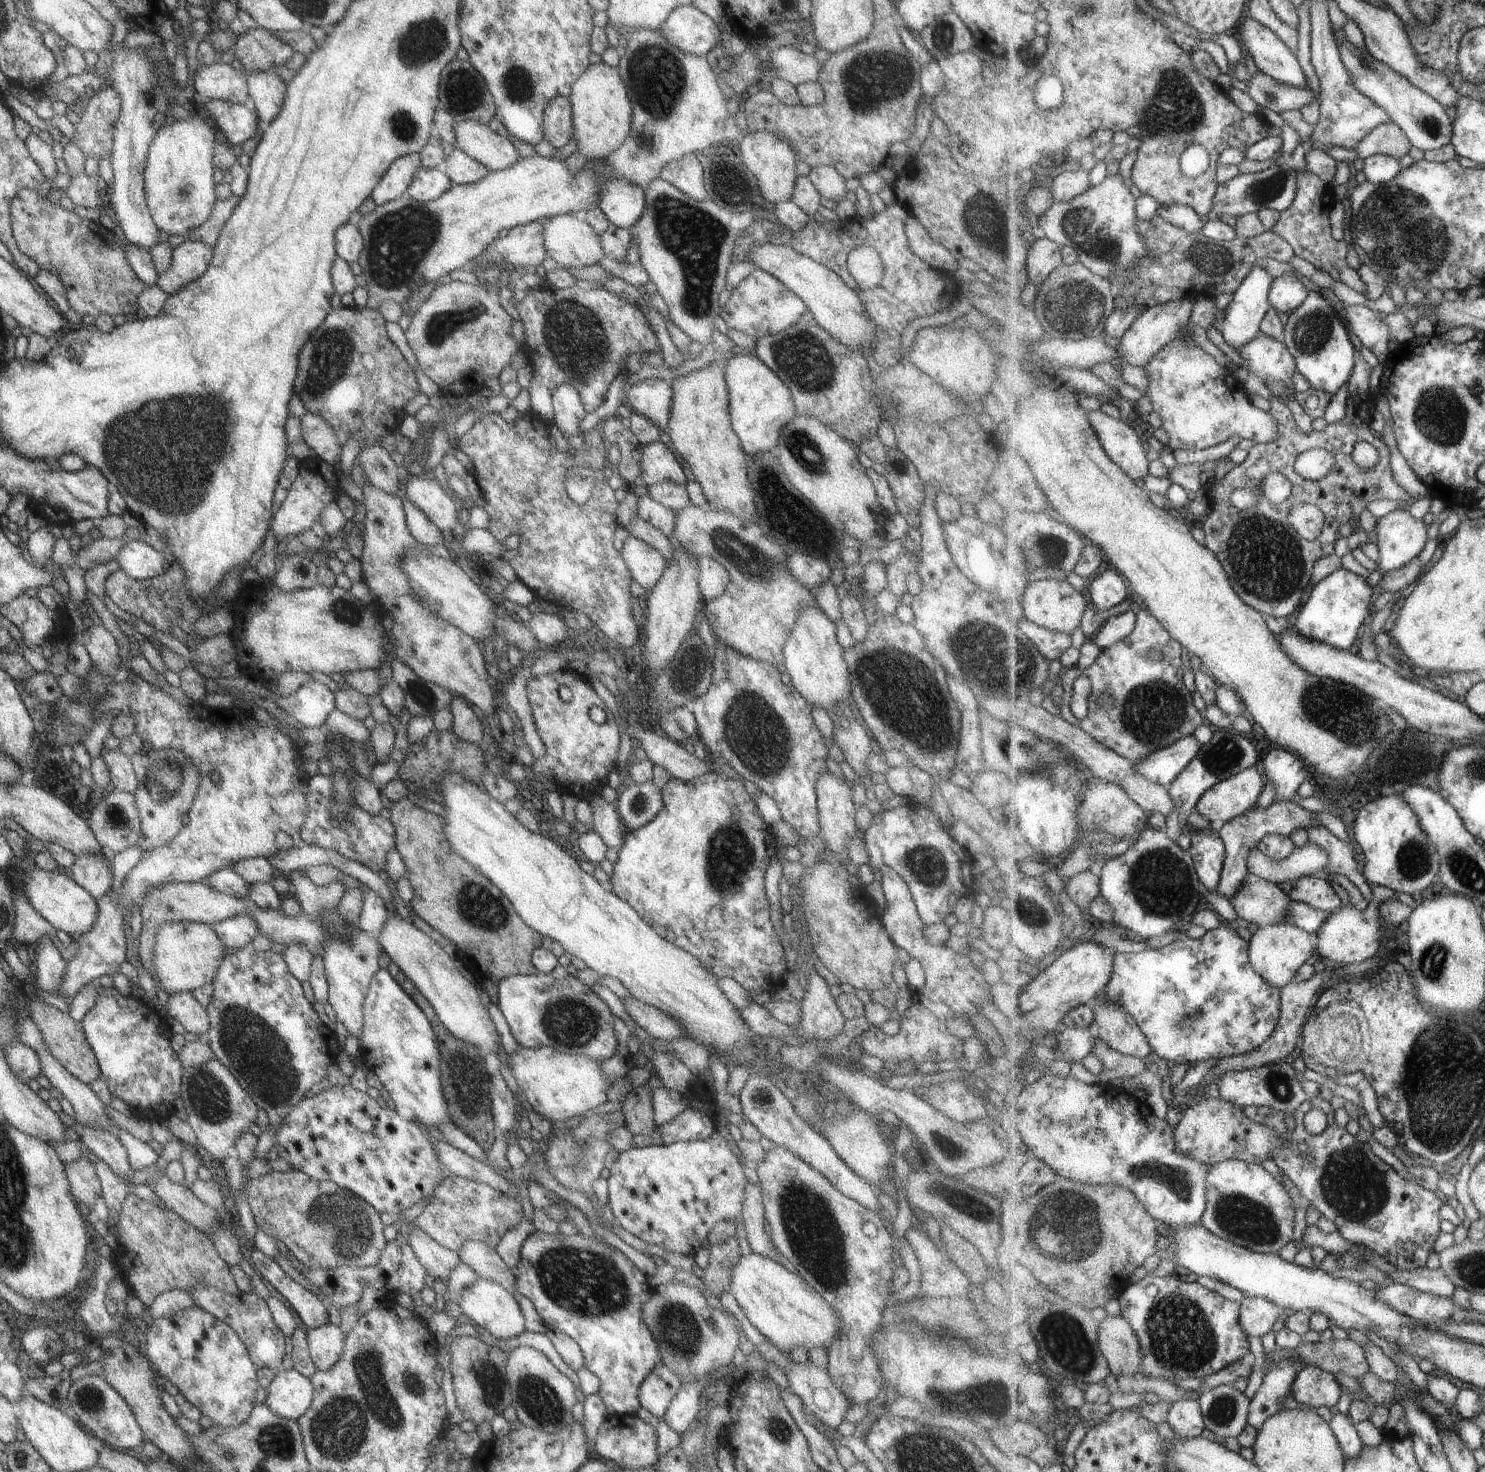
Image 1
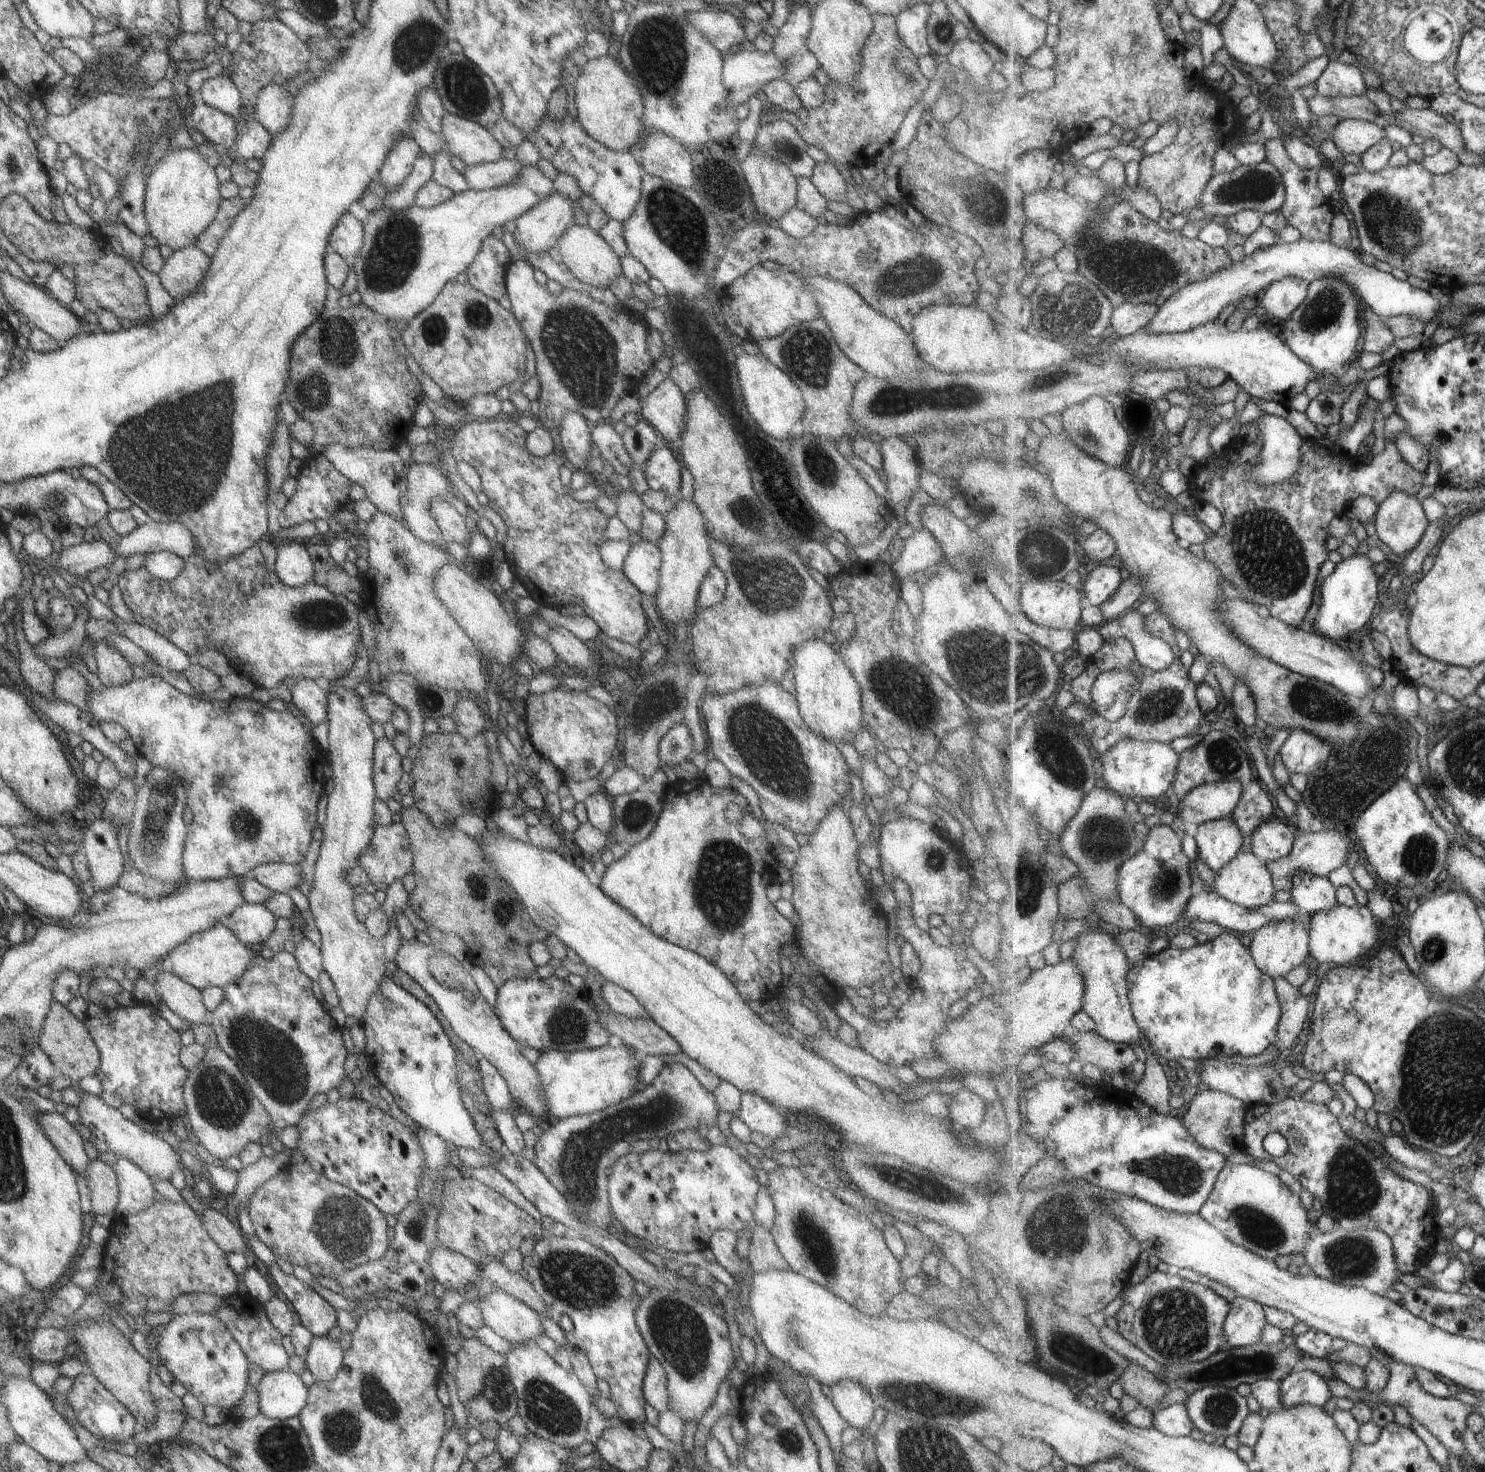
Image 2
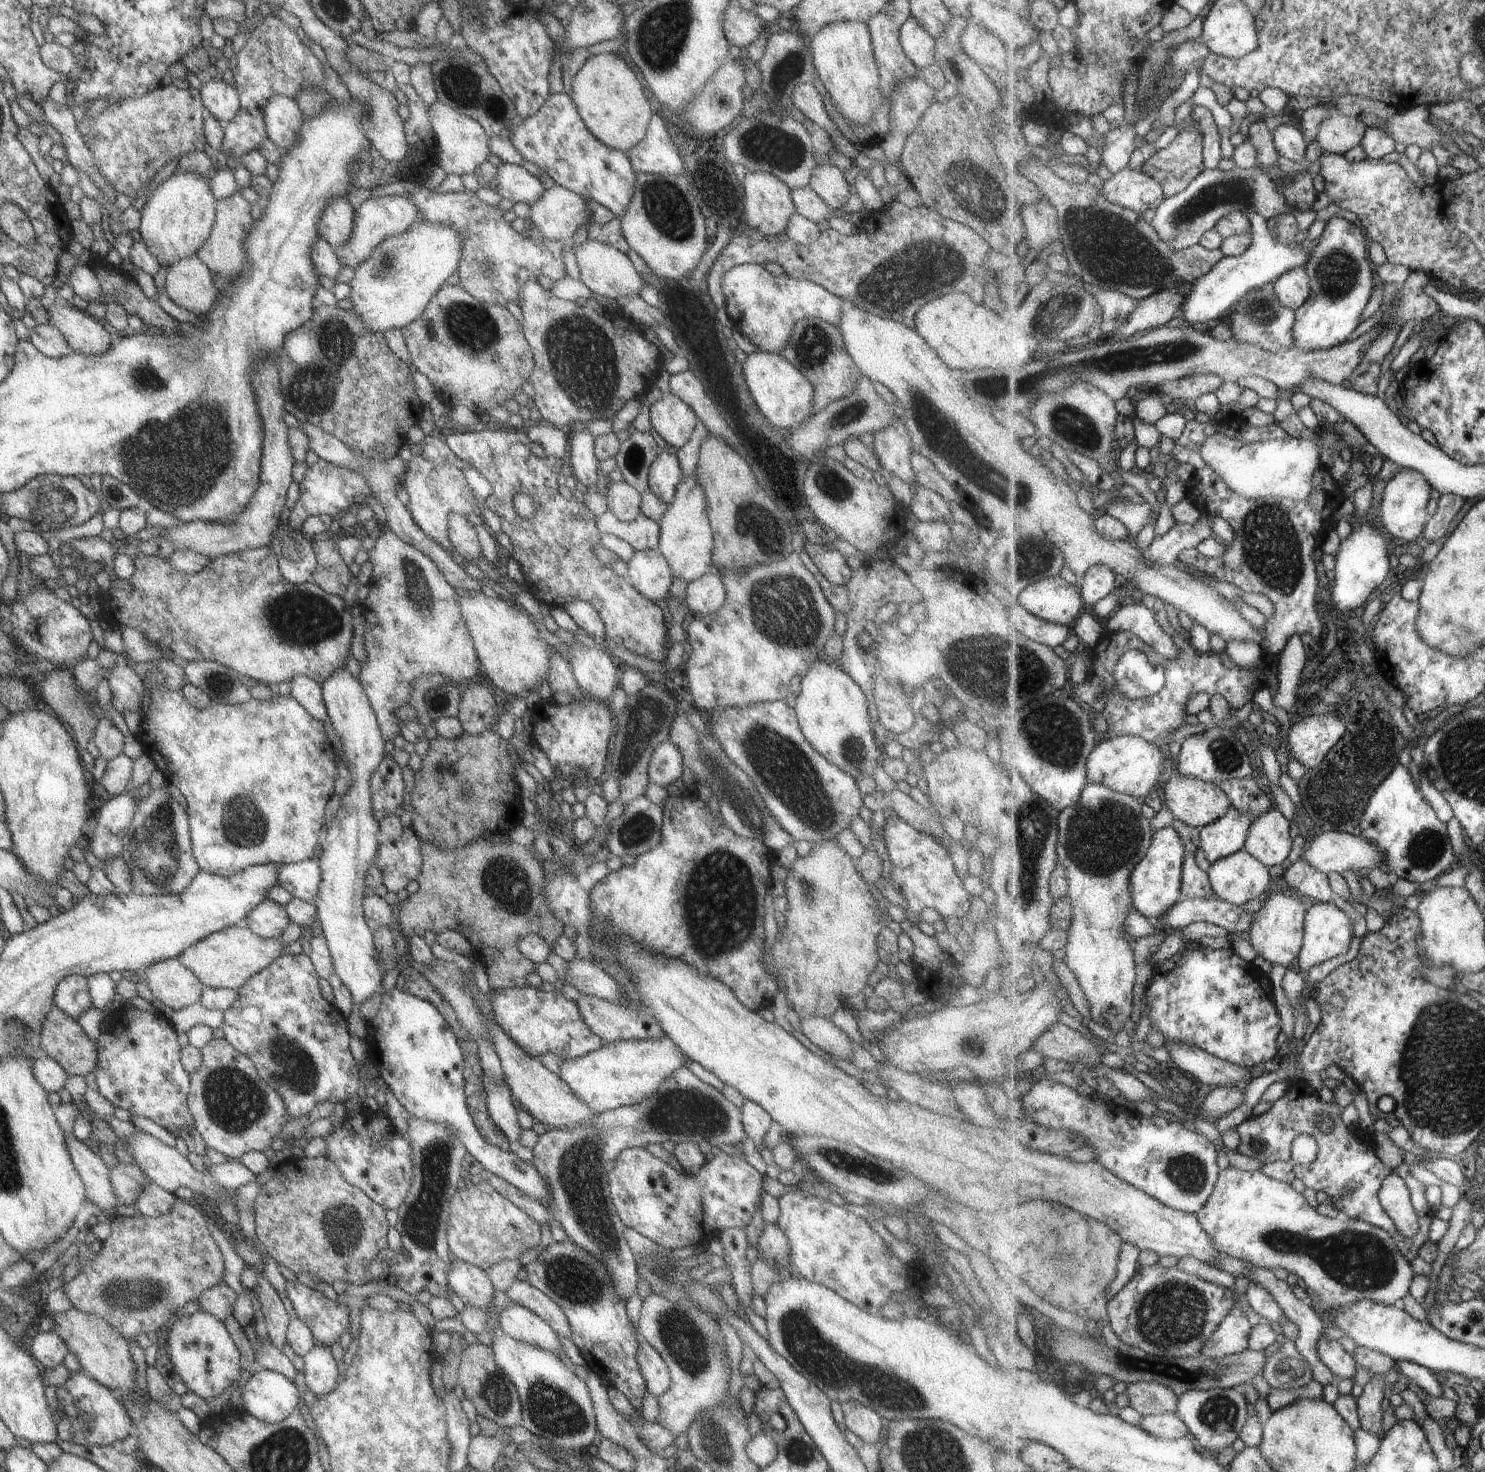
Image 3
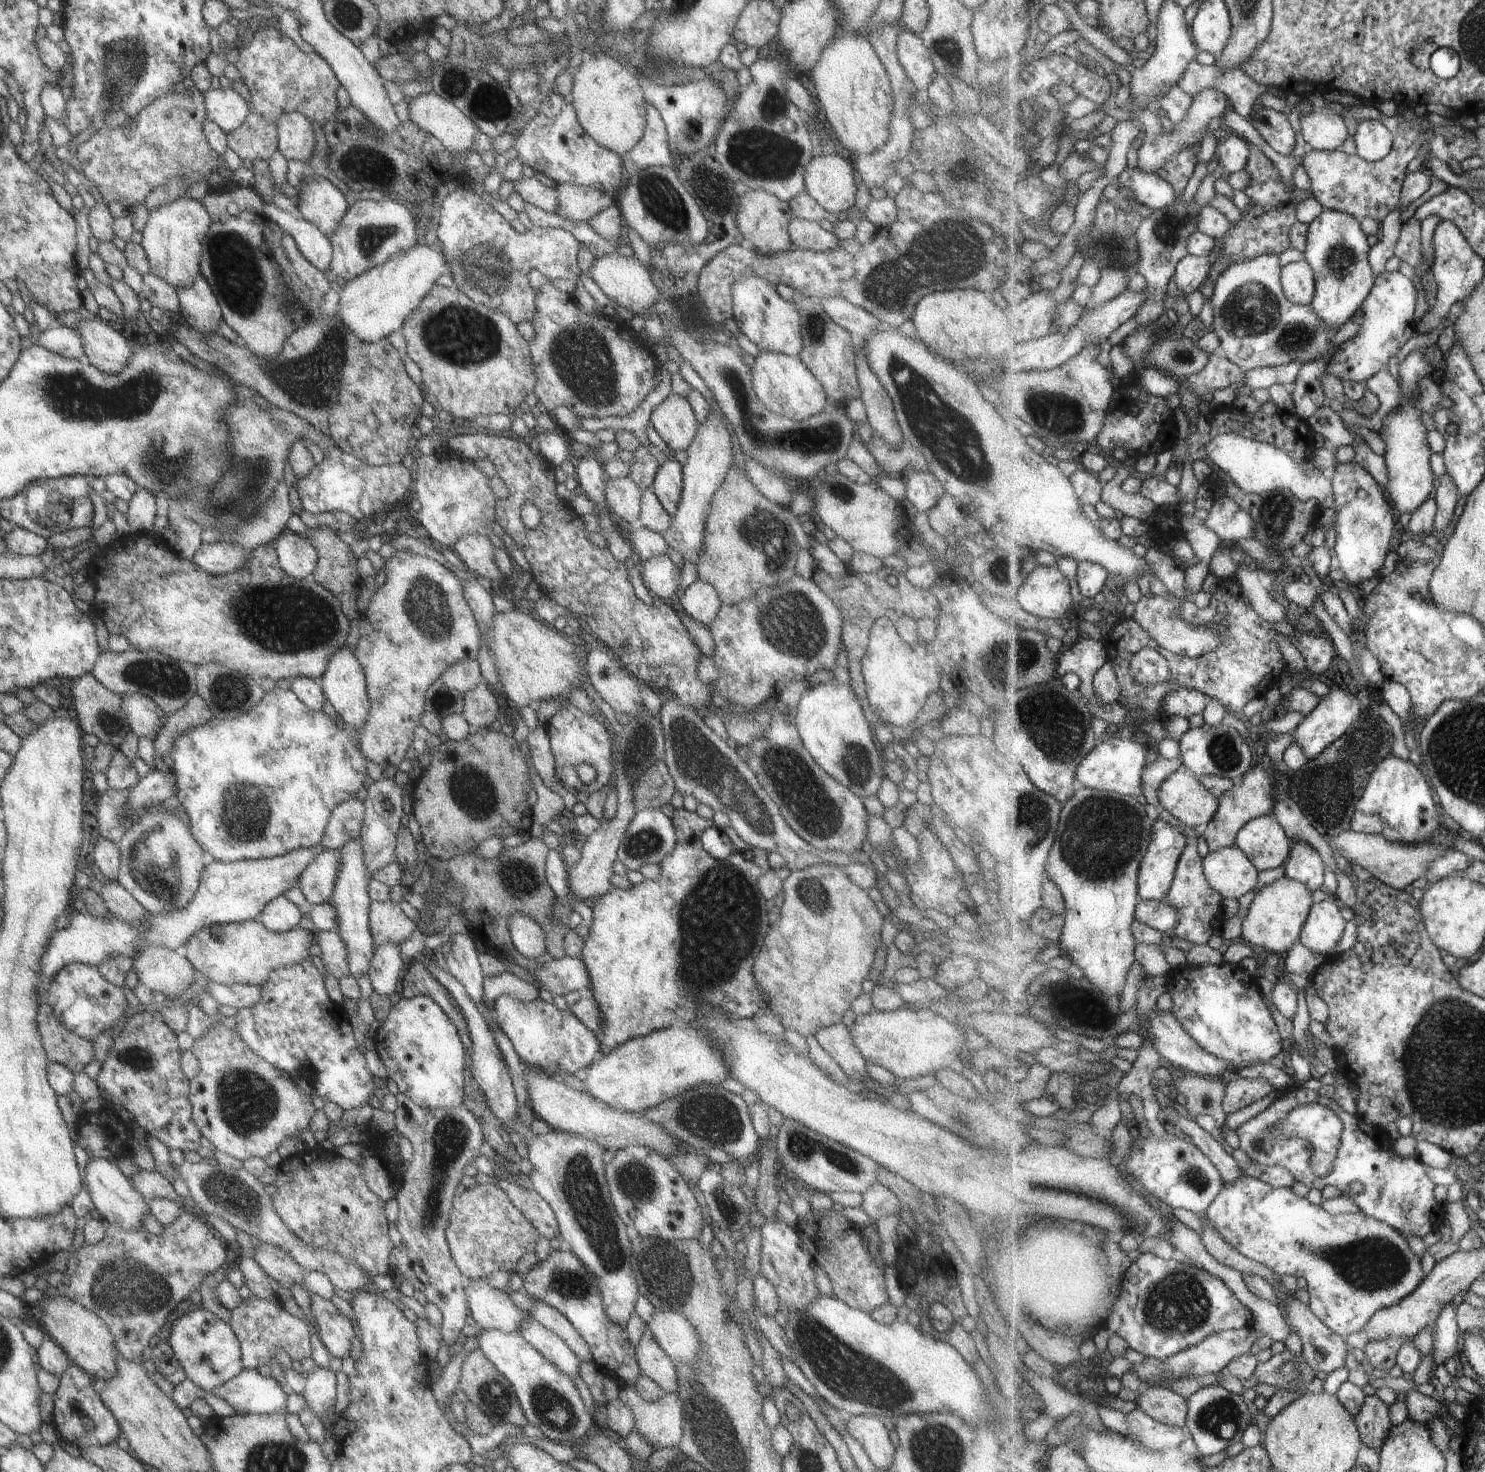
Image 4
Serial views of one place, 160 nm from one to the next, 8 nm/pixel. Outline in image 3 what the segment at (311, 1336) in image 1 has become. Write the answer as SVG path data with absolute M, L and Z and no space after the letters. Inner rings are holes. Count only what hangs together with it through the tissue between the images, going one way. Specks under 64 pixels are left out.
M313 1345L302 1356L302 1370L306 1390L316 1397L327 1394L336 1385L337 1374L341 1373L340 1365L335 1363L329 1347Z

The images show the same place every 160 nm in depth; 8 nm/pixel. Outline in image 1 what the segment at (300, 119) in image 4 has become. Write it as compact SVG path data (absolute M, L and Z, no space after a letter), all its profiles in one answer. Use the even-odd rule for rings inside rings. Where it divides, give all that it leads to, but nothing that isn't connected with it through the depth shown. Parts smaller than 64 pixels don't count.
M273 68L245 76L248 98L252 101L256 124L262 132L280 111L286 84L279 79Z

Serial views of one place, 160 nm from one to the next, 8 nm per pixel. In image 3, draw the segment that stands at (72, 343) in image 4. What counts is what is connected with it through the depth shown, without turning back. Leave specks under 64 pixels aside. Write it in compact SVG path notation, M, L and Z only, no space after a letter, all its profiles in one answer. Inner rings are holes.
M49 323L38 324L30 329L28 341L37 349L37 352L46 357L62 357L74 351L65 342L63 335Z

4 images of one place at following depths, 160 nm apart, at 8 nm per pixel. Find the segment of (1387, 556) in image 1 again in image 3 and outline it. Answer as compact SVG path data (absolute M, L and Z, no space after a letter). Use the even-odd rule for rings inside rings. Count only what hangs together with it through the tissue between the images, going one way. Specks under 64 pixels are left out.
M1401 467L1398 473L1388 480L1381 498L1377 520L1393 543L1412 543L1424 534L1426 524L1432 518L1426 509L1431 500L1431 487L1431 483L1422 472L1409 467Z

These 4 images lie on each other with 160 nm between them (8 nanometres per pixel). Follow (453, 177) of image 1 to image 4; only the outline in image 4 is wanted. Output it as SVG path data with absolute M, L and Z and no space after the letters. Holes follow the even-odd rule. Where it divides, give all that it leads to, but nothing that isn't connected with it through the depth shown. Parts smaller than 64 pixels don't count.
M520 176L512 183L514 191L521 196L524 203L532 204L548 213L556 212L558 206L554 187L543 185L535 177L525 176Z

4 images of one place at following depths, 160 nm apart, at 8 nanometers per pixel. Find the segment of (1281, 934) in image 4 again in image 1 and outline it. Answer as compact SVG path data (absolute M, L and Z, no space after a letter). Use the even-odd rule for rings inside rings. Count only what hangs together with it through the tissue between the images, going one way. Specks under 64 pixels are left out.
M1287 921L1253 928L1249 940L1250 961L1265 980L1281 988L1295 980L1301 966L1317 957L1317 940L1317 935Z

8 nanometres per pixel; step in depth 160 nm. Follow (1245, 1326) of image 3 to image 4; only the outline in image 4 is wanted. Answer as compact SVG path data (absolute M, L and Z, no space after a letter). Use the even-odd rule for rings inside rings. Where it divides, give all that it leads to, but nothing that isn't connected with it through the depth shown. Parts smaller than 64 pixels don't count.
M1253 1326L1244 1329L1231 1329L1208 1336L1201 1344L1193 1345L1175 1356L1164 1359L1164 1376L1167 1379L1180 1379L1185 1375L1203 1376L1219 1374L1234 1359L1252 1352L1253 1345L1259 1340L1259 1333Z

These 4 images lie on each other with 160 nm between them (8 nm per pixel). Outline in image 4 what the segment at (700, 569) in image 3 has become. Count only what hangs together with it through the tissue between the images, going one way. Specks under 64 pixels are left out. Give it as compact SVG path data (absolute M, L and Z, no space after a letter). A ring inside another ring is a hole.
M711 410L704 422L698 423L696 433L685 452L687 460L682 465L682 491L677 508L670 517L669 526L660 533L669 548L673 548L682 557L688 558L691 563L696 564L702 545L704 522L709 510L710 498L725 478L726 472L733 462L729 430L725 428L721 417L715 411Z

